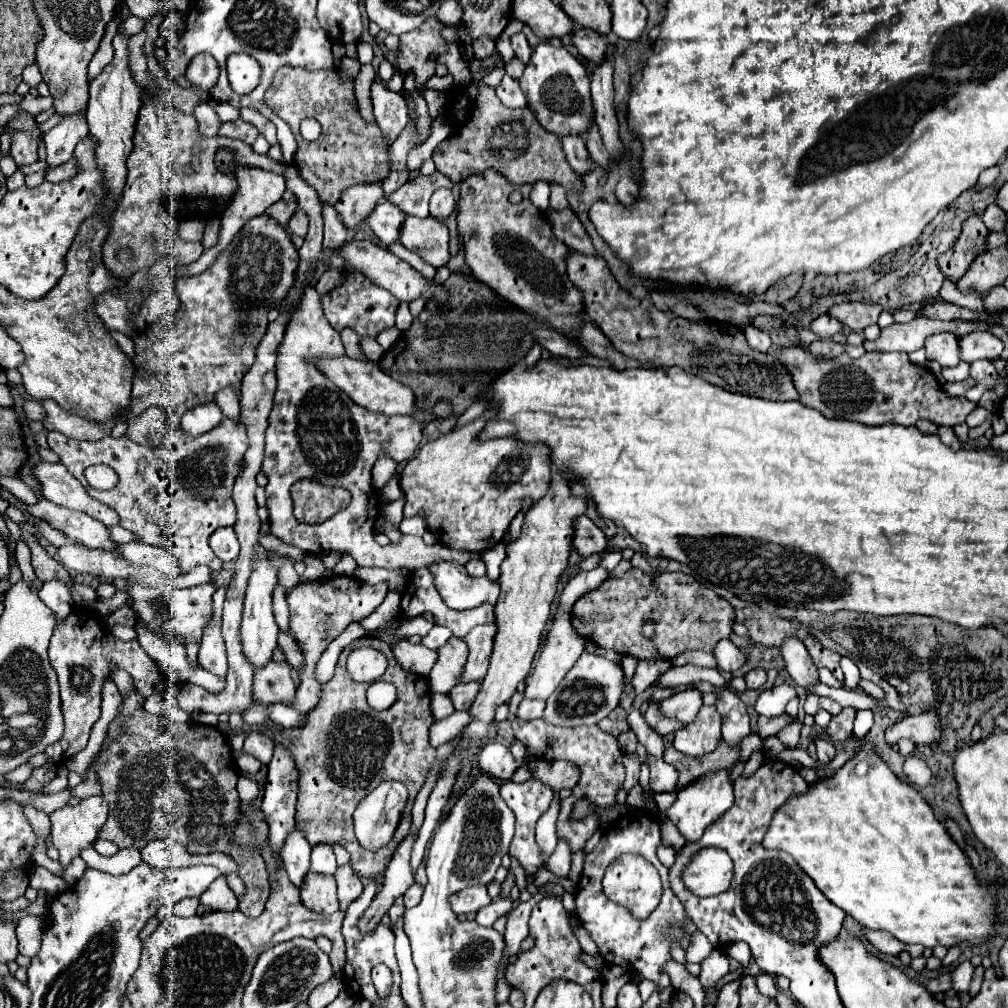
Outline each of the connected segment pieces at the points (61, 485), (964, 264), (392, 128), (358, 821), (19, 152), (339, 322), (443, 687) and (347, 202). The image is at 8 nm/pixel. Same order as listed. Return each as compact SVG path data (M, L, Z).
M39 462L33 468L35 478L41 482L41 492L47 500L53 504L59 504L67 510L83 512L105 526L115 526L119 524L119 516L111 508L105 508L103 502L91 498L85 488L79 484L75 476L67 472L63 464L49 464L49 462Z
M971 216L963 224L963 232L957 240L957 244L939 256L939 268L945 274L945 278L959 280L971 266L971 262L987 252L987 234L989 230L985 228L981 216Z
M376 78L371 85L370 97L373 100L373 112L377 118L377 124L379 124L381 132L385 134L387 144L391 146L397 140L397 136L401 134L401 130L405 128L405 124L409 122L407 100L395 98L395 94L391 90L381 86L379 78Z
M397 780L379 784L367 794L355 810L355 836L367 850L385 846L399 822L401 810L407 804L407 788Z
M17 112L9 122L3 126L1 132L11 132L11 156L17 164L31 164L37 162L37 148L41 142L41 128L27 112Z
M349 264L345 266L343 284L339 288L335 288L335 292L327 292L321 298L323 312L325 312L327 320L329 320L329 324L337 332L341 332L345 328L351 328L359 336L369 336L369 338L377 338L379 332L395 326L395 314L397 314L399 304L401 302L391 292L377 286L373 280L369 280L367 276L363 276L361 272L356 271Z
M449 638L449 642L443 648L439 648L439 660L429 676L433 692L447 694L451 686L459 682L459 674L463 672L465 662L467 662L467 644L459 638Z
M359 184L343 192L343 196L335 202L335 210L343 226L347 230L353 230L371 214L379 200L383 200L381 184Z

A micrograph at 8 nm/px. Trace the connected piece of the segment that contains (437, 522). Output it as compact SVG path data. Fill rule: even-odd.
M497 408L485 410L479 418L473 422L453 428L451 432L439 436L437 440L427 442L405 466L403 474L399 476L399 486L407 496L405 502L405 518L425 514L427 524L435 538L455 550L467 550L467 552L483 552L493 546L497 546L515 514L521 512L521 500L525 496L531 496L533 502L537 502L543 492L549 488L551 480L551 456L547 446L521 442L517 438L493 438L493 440L479 440L481 428L485 428L485 422L489 418L497 416Z

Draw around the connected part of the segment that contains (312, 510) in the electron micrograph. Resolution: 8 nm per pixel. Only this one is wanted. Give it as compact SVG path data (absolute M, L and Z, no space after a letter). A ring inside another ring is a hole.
M299 480L291 486L295 518L305 524L317 524L347 508L351 496L345 488L321 486L315 480Z

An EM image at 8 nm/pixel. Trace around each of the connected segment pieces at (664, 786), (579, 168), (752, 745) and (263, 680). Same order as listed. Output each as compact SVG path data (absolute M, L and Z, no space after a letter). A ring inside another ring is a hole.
M647 758L651 776L649 776L649 786L653 792L673 792L677 790L677 772L671 764L667 764L663 758Z
M565 136L561 138L563 142L563 148L565 148L565 154L567 154L567 162L571 164L571 168L577 172L577 174L587 174L591 170L591 162L589 162L589 152L587 152L587 146L583 142L583 138L579 136Z
M757 734L745 736L741 740L741 744L739 744L739 756L741 756L739 762L747 762L753 752L761 752L761 750L763 750L763 742L761 742L761 738Z
M269 660L263 668L255 670L255 702L259 704L289 704L295 698L295 684L291 680L291 668L283 660L283 664L275 664L275 660Z

